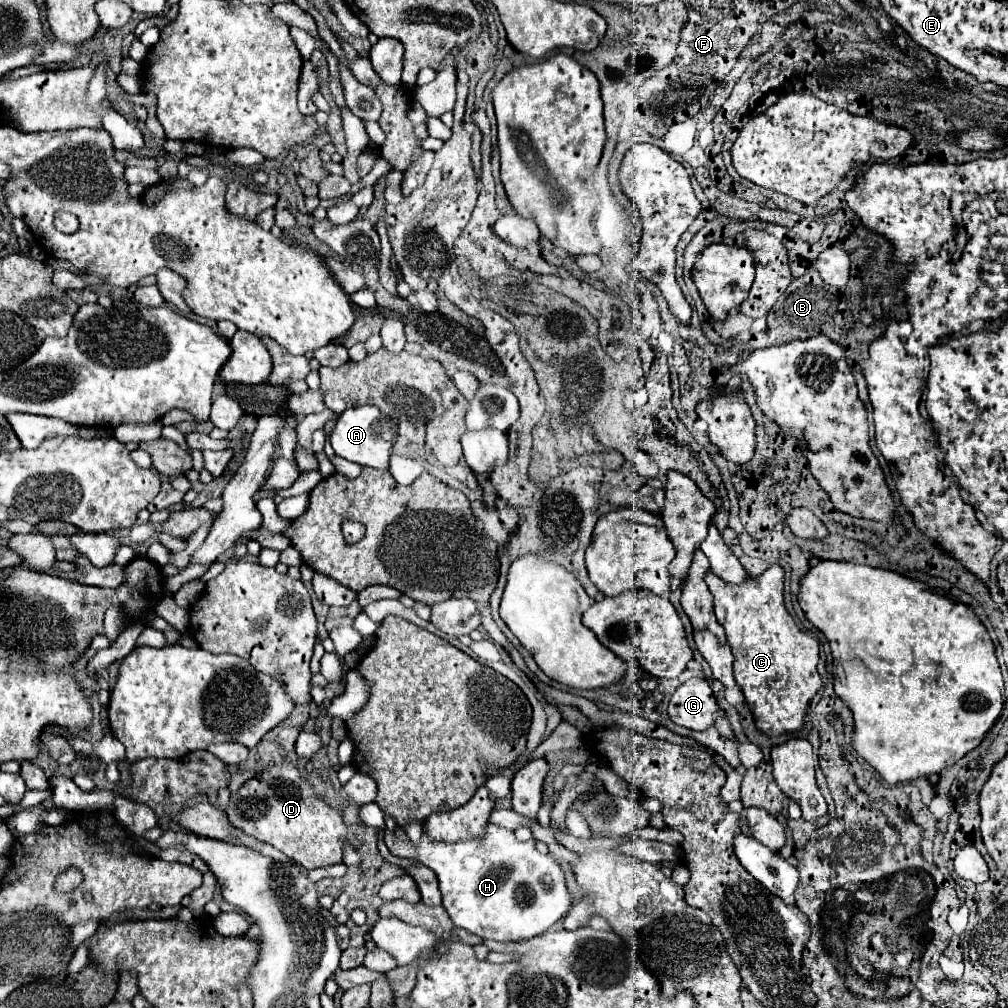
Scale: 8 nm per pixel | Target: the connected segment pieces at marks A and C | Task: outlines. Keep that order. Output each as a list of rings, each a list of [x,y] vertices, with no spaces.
[[[366,404],[366,406],[348,408],[346,412],[342,412],[338,416],[334,428],[330,430],[328,440],[332,440],[332,448],[338,456],[342,456],[350,462],[358,462],[362,466],[386,470],[388,458],[392,454],[392,444],[396,442],[396,436],[398,436],[396,422],[392,418],[390,418],[390,422],[382,422],[380,410],[374,408],[372,404]]]
[[[772,564],[762,576],[748,578],[742,588],[718,580],[714,572],[706,574],[708,590],[714,596],[714,614],[726,632],[734,654],[734,676],[746,698],[756,728],[766,736],[800,732],[810,700],[822,686],[816,666],[820,646],[816,638],[806,636],[784,606],[784,570]]]

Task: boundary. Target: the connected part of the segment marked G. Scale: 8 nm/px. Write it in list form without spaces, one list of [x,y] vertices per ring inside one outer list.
[[[690,678],[672,694],[668,716],[678,726],[702,732],[714,724],[716,708],[718,704],[710,684],[704,678]]]

